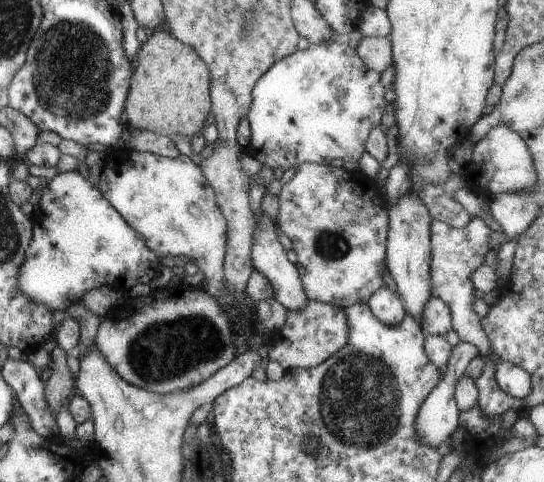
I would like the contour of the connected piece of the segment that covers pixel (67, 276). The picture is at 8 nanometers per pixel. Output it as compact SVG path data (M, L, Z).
M77 171L56 173L30 215L32 236L17 270L17 289L51 313L64 311L89 289L101 285L127 294L136 283L149 283L161 269L159 258L117 213L100 191Z

